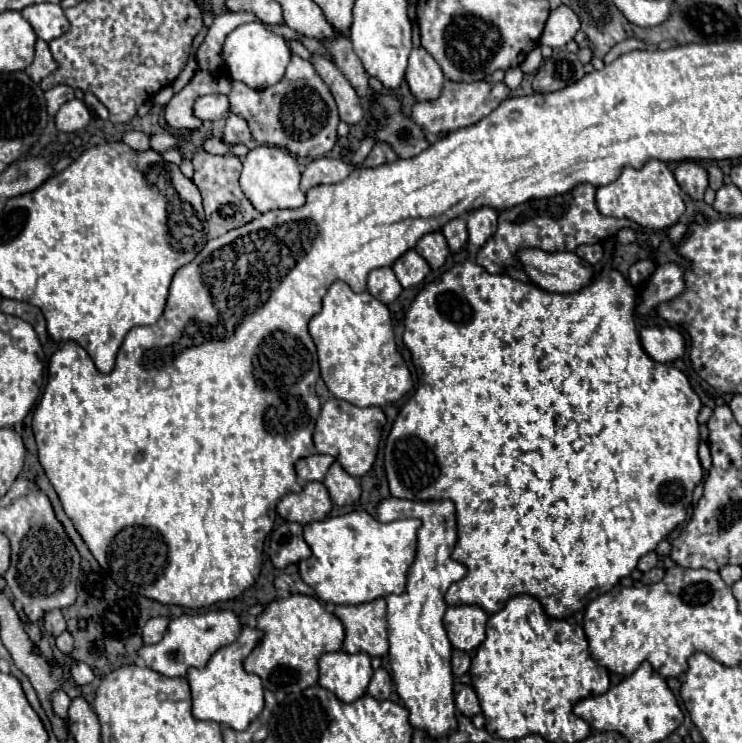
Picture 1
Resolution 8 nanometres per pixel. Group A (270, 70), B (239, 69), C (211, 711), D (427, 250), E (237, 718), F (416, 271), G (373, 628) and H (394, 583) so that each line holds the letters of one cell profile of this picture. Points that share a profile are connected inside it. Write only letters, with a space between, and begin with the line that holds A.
A B
C E
D
F
G
H

